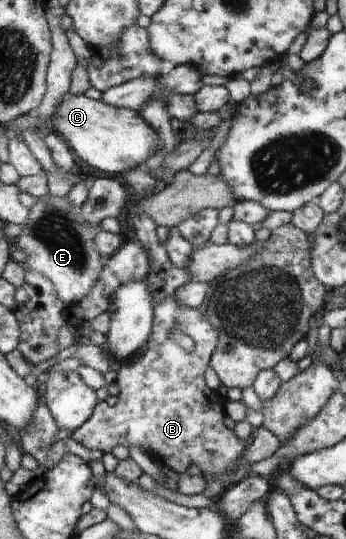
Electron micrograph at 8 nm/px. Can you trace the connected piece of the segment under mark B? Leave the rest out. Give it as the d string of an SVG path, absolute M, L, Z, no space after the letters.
M174 294L167 296L153 309L152 333L143 351L128 363L115 367L115 383L120 388L118 403L110 406L104 400L98 402L88 421L75 429L71 437L86 449L100 449L104 454L112 453L116 445L142 447L155 462L166 464L176 474L185 472L191 463L196 463L202 476L214 476L224 489L232 486L235 463L245 450L244 441L238 439L224 423L226 413L223 396L211 390L204 377L205 371L210 367L209 361L215 352L218 335L217 329L210 325L200 310L183 308L177 304Z

